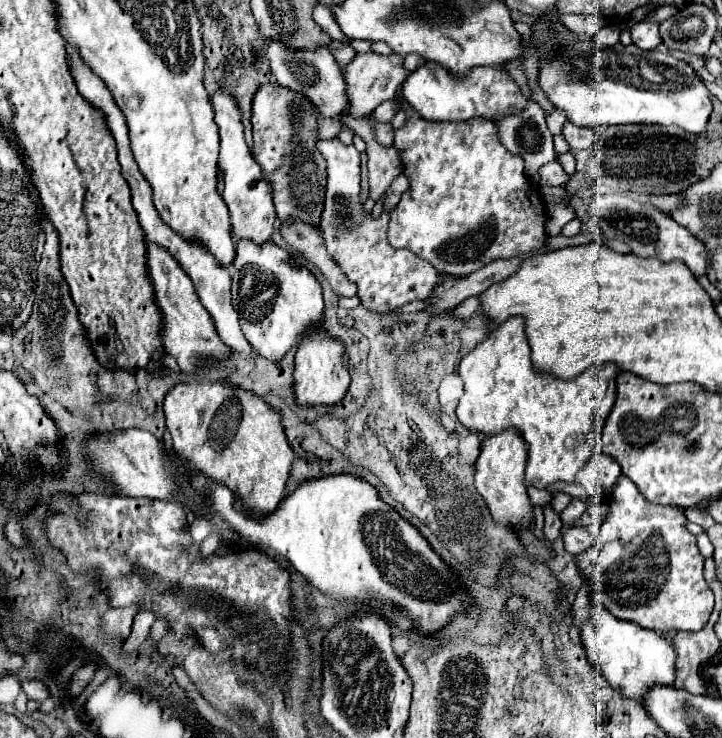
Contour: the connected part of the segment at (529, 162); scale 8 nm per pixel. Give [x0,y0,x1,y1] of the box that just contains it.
[496,100,556,182]

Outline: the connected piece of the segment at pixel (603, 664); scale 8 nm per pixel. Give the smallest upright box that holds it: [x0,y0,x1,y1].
[582,606,674,706]

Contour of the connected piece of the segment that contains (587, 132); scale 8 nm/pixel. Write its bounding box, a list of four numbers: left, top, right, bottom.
[562,122,598,150]

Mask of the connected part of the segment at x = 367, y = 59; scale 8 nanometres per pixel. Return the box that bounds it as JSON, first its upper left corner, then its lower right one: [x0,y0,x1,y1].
[344,52,408,118]

